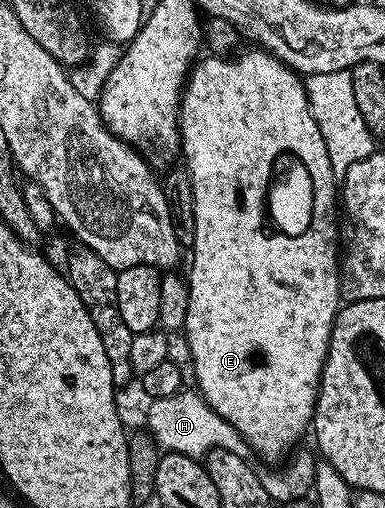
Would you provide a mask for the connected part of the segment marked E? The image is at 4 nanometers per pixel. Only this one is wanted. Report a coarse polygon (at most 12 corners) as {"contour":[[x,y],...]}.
{"contour":[[203,56],[197,392],[281,462],[340,308],[328,150],[299,74]]}

